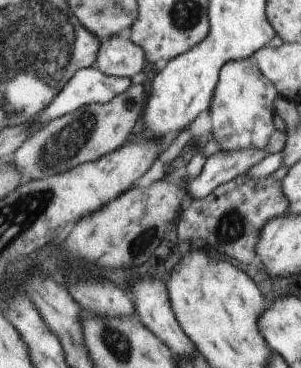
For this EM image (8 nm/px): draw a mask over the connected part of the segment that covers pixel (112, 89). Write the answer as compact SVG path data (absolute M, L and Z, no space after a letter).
M96 65L81 69L70 78L62 93L38 114L30 126L44 125L53 119L74 113L85 105L108 103L128 91L131 85L129 77L106 75Z

